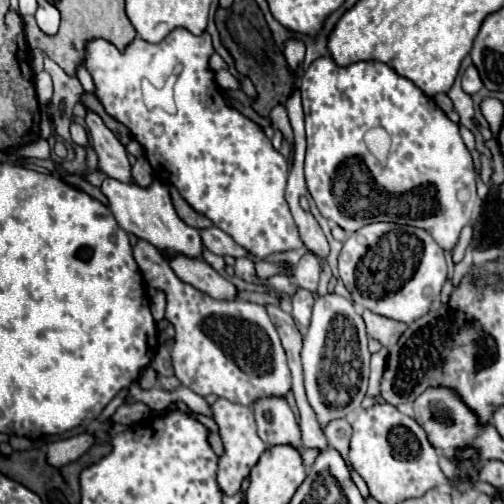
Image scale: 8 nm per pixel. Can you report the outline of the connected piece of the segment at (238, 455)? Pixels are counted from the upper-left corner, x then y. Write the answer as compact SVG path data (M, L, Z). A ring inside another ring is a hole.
M224 398L216 400L212 404L212 412L214 412L214 420L220 426L220 438L224 442L224 456L218 460L218 484L224 490L224 494L232 496L240 490L242 480L250 474L252 466L258 462L260 454L268 448L266 442L262 442L256 434L256 422L254 422L254 414L250 406L240 406L234 402L228 402Z

